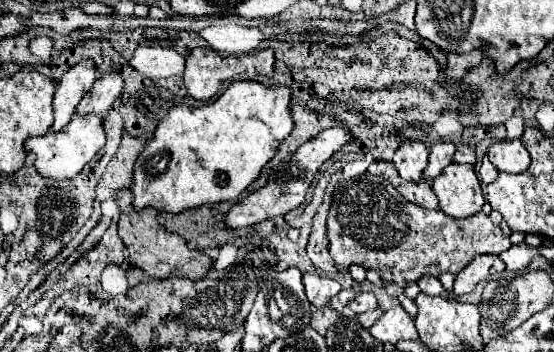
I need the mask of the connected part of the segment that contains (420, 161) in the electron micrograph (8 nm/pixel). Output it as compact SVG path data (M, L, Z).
M405 142L393 156L393 164L399 176L407 182L419 182L423 178L423 168L427 166L429 148L423 142Z

